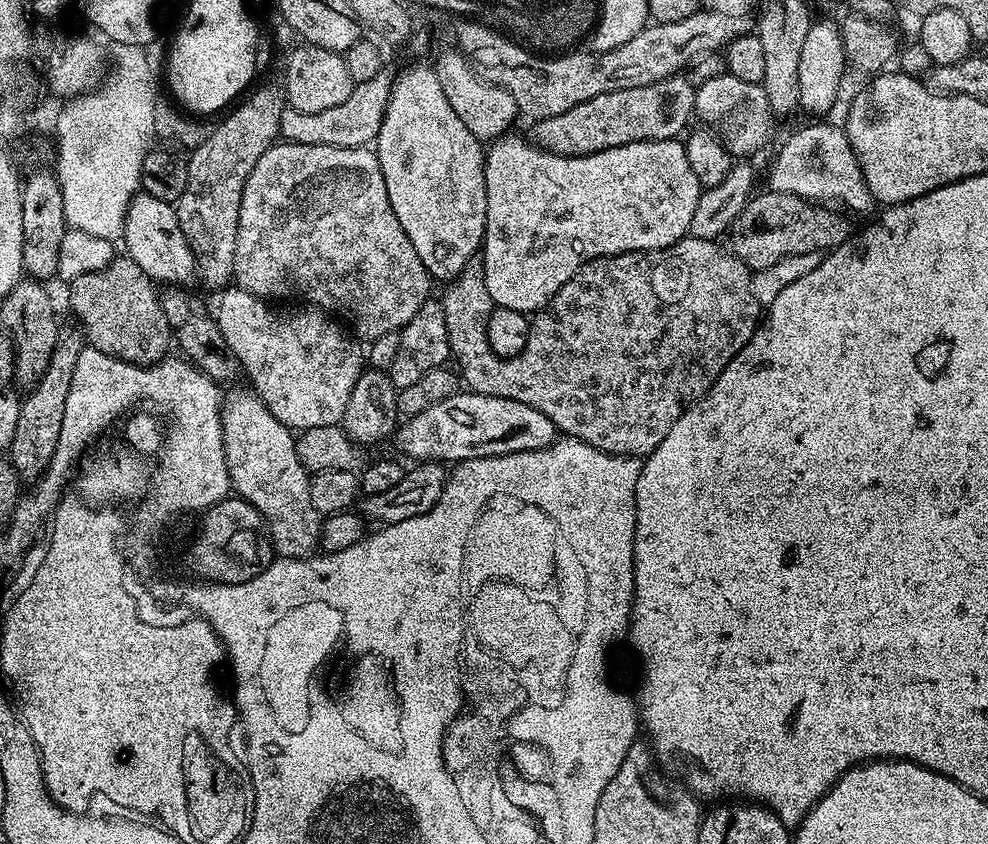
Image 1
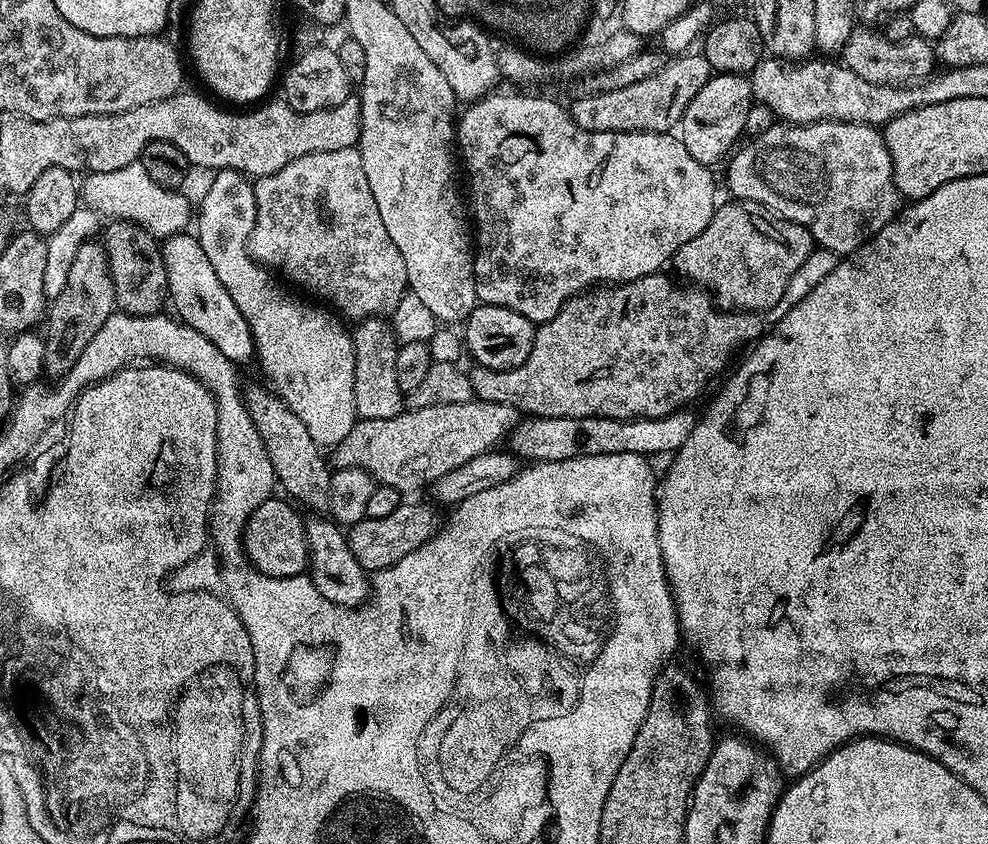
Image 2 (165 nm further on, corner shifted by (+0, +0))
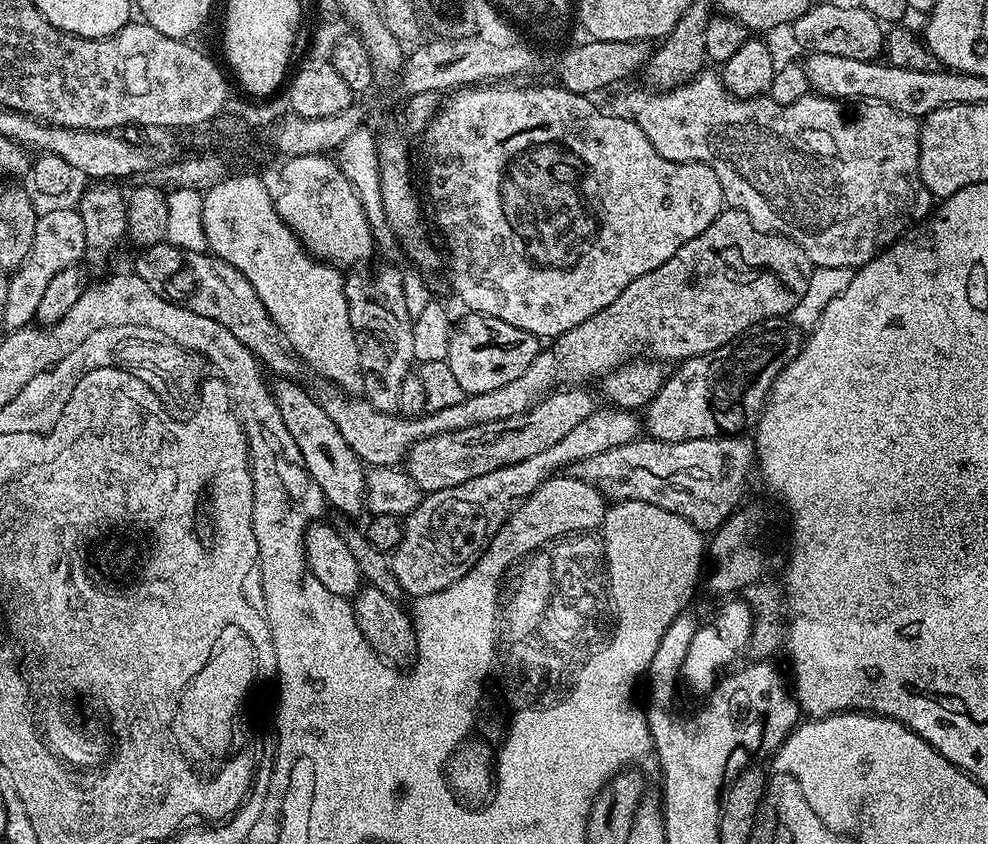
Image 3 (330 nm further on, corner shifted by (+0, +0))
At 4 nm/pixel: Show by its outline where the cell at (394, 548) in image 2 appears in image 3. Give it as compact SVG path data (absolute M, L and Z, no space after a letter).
M598 406L586 418L586 422L578 422L562 442L550 446L550 450L542 450L542 454L534 454L534 458L526 458L517 464L502 466L498 470L490 470L490 474L482 474L482 478L470 478L470 482L462 482L462 486L450 486L446 490L429 492L421 499L420 504L410 515L403 517L404 533L402 542L390 554L390 563L394 578L398 578L401 589L417 598L434 594L438 590L446 590L462 578L476 565L476 559L484 551L488 541L496 537L496 531L504 521L512 515L520 501L528 497L545 480L551 480L556 471L567 469L569 464L582 458L594 458L594 454L602 454L602 450L614 450L614 446L622 446L626 442L637 439L642 432L642 420L635 411L615 406Z

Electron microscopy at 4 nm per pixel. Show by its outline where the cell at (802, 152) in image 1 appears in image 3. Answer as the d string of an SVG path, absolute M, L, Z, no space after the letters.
M701 70L684 84L676 88L665 88L663 90L649 90L644 88L632 88L629 92L624 92L616 101L610 105L610 111L614 116L621 116L627 120L633 120L650 138L654 150L662 154L662 158L673 160L674 162L686 162L693 160L699 164L710 166L714 174L718 174L718 186L722 186L724 203L729 208L736 208L744 212L750 222L763 232L770 232L778 236L785 236L787 240L794 243L806 254L808 261L817 268L829 268L838 266L839 268L851 268L853 270L861 268L866 262L870 262L878 253L883 252L904 235L914 224L928 217L928 213L934 207L934 197L920 177L918 170L918 150L920 149L920 120L915 116L903 116L898 110L894 110L885 104L875 102L849 102L847 100L831 100L829 96L818 96L809 94L798 98L798 102L789 104L779 104L774 102L771 96L753 96L751 100L743 100L726 90L726 86L721 82L719 75L715 71Z

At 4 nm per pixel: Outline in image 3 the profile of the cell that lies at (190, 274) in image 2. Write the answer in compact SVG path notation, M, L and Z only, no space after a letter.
M280 378L271 385L272 396L276 399L278 410L282 414L282 422L286 422L286 430L294 438L294 444L302 454L305 466L318 485L321 494L329 505L332 504L340 512L348 516L356 516L366 508L364 499L365 465L350 450L346 438L334 426L334 421L326 410L316 402L316 397L311 391L302 388L295 379Z

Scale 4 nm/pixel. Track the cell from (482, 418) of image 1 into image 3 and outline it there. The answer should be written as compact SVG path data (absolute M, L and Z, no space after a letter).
M788 318L763 320L752 328L747 328L736 341L710 354L692 356L683 361L676 373L665 379L664 385L656 392L654 399L642 412L642 424L647 435L662 442L690 442L694 438L714 438L734 436L743 433L743 428L751 429L760 419L760 412L772 392L772 384L785 366L800 353L802 332Z

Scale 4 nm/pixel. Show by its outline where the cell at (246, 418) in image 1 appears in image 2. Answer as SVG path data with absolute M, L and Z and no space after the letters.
M324 514L308 516L304 529L308 535L308 559L310 561L310 579L317 590L335 604L347 608L363 605L369 599L369 573L354 558L354 550L350 550L345 529L336 520Z

